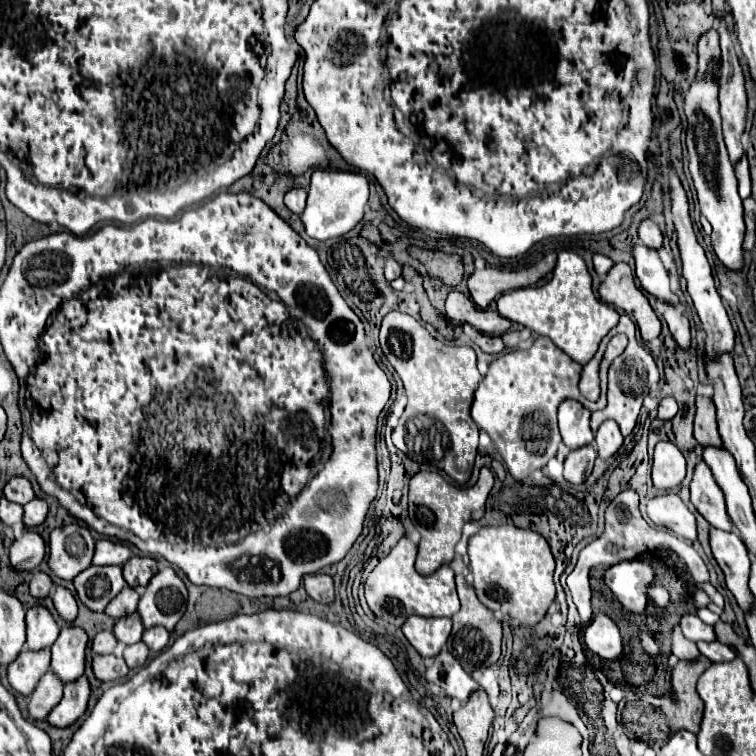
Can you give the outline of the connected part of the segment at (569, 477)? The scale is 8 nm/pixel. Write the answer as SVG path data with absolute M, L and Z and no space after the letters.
M593 444L581 446L573 452L569 452L569 456L565 460L565 472L563 472L565 480L571 484L583 484L593 470L595 458L597 458L597 452L595 452Z

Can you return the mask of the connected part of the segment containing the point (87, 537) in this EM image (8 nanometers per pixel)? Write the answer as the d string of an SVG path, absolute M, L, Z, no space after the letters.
M69 524L55 528L49 538L49 568L63 580L73 580L81 570L91 566L95 538L89 528Z

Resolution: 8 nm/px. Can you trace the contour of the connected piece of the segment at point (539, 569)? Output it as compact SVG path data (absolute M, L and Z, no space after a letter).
M513 524L485 526L469 538L469 558L477 598L489 610L499 610L519 620L523 626L535 626L543 620L547 608L555 600L555 560L541 534L515 528Z

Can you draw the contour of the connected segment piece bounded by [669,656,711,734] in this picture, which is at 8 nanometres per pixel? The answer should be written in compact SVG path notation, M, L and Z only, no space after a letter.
M699 656L691 662L681 660L675 668L673 668L673 692L675 692L675 702L679 706L679 720L671 722L669 726L673 728L673 732L677 730L689 730L693 734L699 732L699 722L703 716L703 700L699 698L697 690L695 690L695 682L697 678L711 666L711 662L705 656Z

